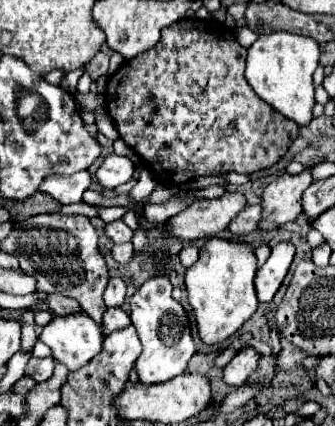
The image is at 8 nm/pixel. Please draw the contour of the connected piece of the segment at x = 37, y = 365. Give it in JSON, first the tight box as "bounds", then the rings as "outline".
{"bounds":[24,357,54,383],"outline":[[[30,357],[28,365],[24,369],[24,375],[32,377],[36,383],[42,383],[42,381],[52,377],[52,371],[54,371],[54,359],[52,357],[46,357],[46,359]]]}

